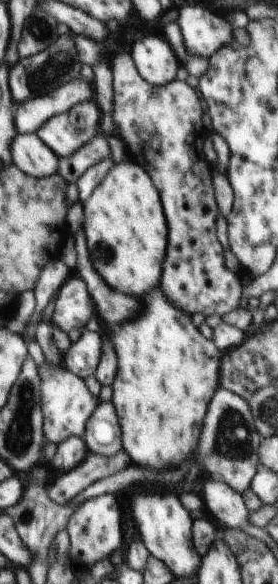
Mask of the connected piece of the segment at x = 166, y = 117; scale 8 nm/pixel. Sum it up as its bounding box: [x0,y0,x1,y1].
[110,53,243,315]

